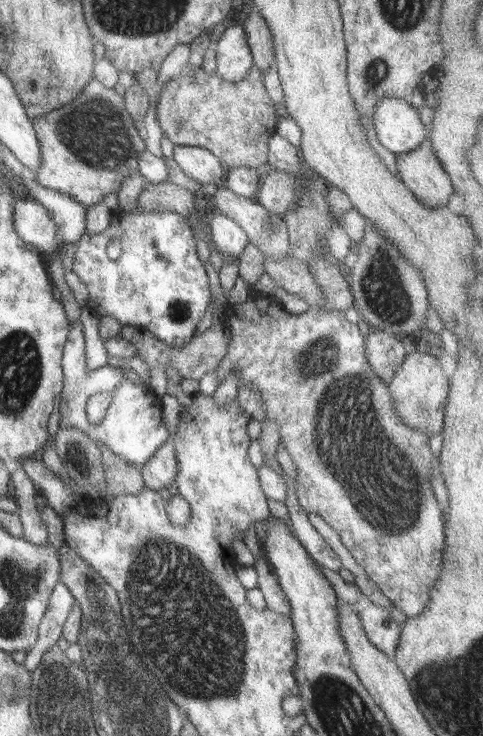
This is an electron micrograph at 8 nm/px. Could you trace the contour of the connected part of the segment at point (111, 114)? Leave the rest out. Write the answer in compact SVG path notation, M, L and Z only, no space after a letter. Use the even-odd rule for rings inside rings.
M92 76L72 102L32 120L42 151L36 182L91 208L108 194L117 193L123 180L141 174L138 154L147 146L124 102L124 96Z

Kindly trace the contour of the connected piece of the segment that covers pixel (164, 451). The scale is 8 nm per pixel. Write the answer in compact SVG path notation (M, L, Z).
M168 437L152 458L140 468L145 489L159 491L175 484L178 461L174 456L173 438Z

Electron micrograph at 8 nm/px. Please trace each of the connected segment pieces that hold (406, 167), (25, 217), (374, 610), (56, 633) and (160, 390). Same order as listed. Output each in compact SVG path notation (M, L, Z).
M428 139L408 154L396 155L396 163L400 180L424 206L448 207L455 188Z
M34 198L14 199L14 224L16 232L25 243L34 244L39 252L54 252L62 246L62 238L58 235L58 226L51 212Z
M370 603L358 614L370 642L392 658L398 647L401 633L398 622L388 610L374 603Z
M60 582L54 587L48 608L44 614L42 623L39 625L38 642L36 646L26 655L23 662L27 670L33 671L41 661L42 655L52 645L57 644L60 636L63 635L63 625L71 614L72 607L77 600L66 584Z
M222 317L218 324L213 324L210 329L205 332L198 331L192 340L188 342L187 346L180 348L170 347L168 344L162 342L162 340L156 339L148 330L141 329L141 327L122 325L119 334L134 346L137 357L148 365L148 376L150 377L148 387L152 394L158 398L166 395L166 372L168 372L170 368L178 371L182 380L191 379L200 381L207 373L214 371L216 366L224 359L227 352L227 342L229 341L226 324L223 322Z

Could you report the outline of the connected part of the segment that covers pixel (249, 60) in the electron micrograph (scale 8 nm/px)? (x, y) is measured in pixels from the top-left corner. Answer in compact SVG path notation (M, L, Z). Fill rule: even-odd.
M243 25L228 27L218 40L216 51L217 74L224 80L236 83L244 80L248 71L254 67L253 56L248 46L246 30Z

